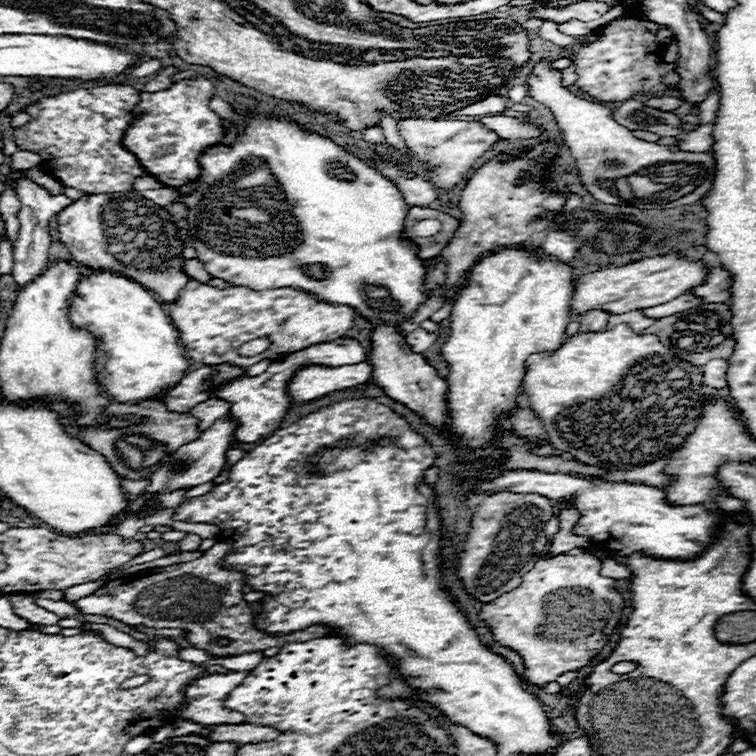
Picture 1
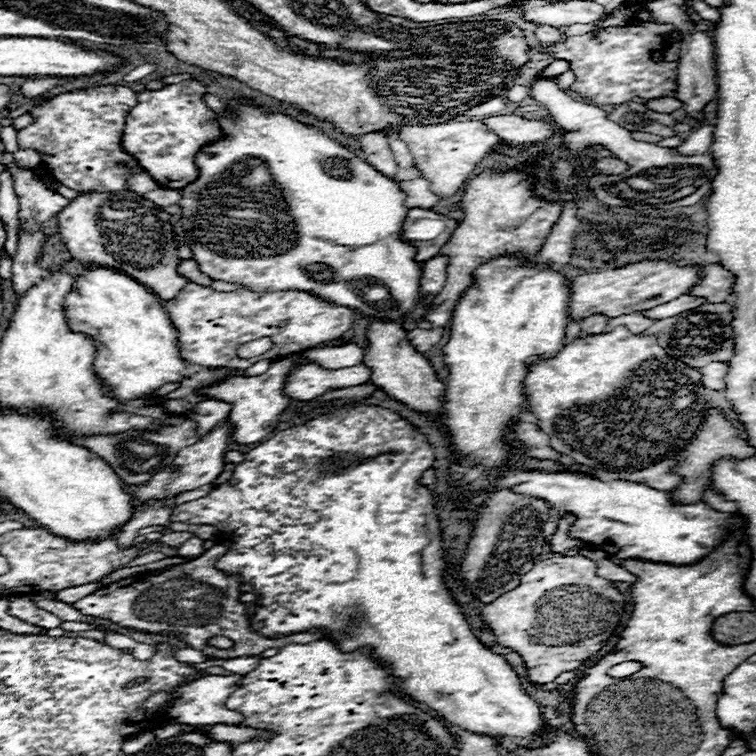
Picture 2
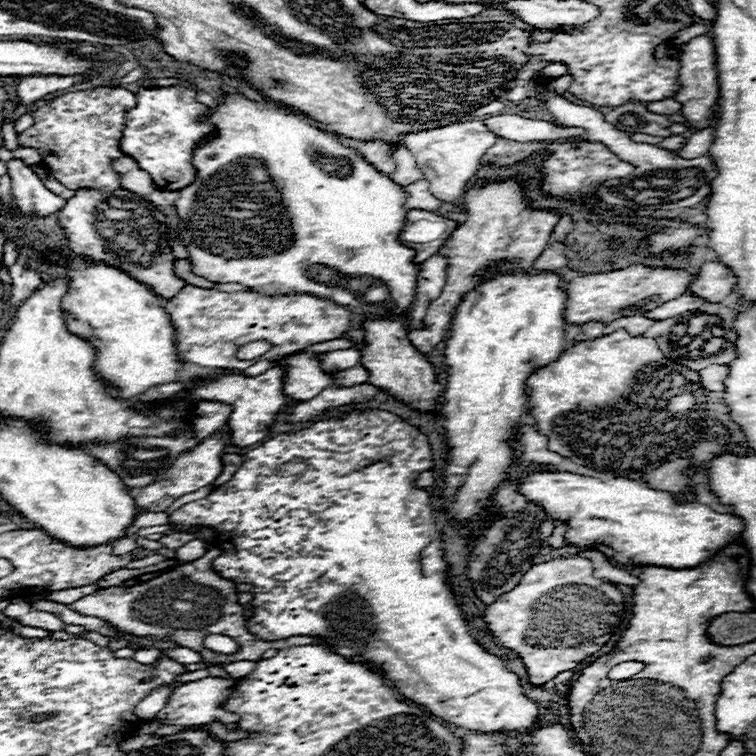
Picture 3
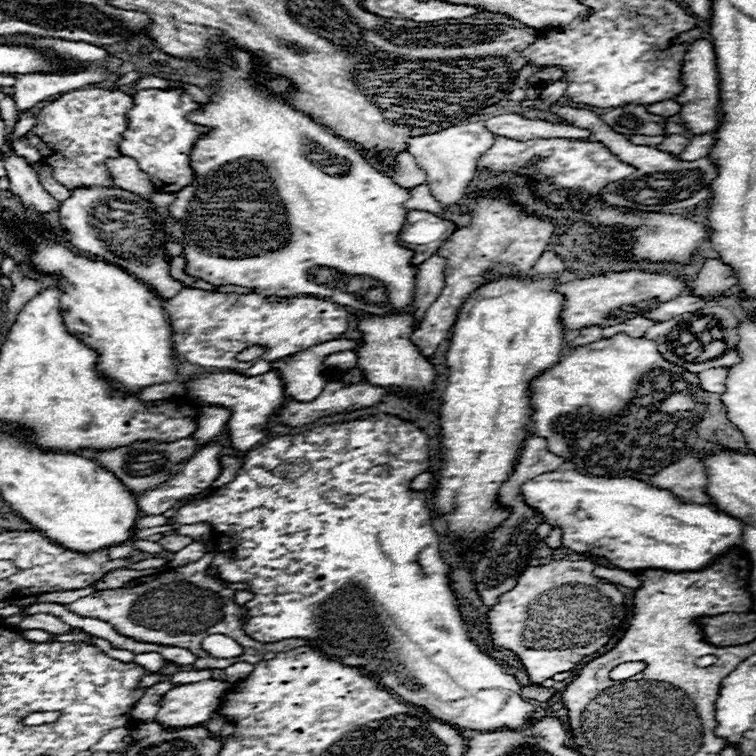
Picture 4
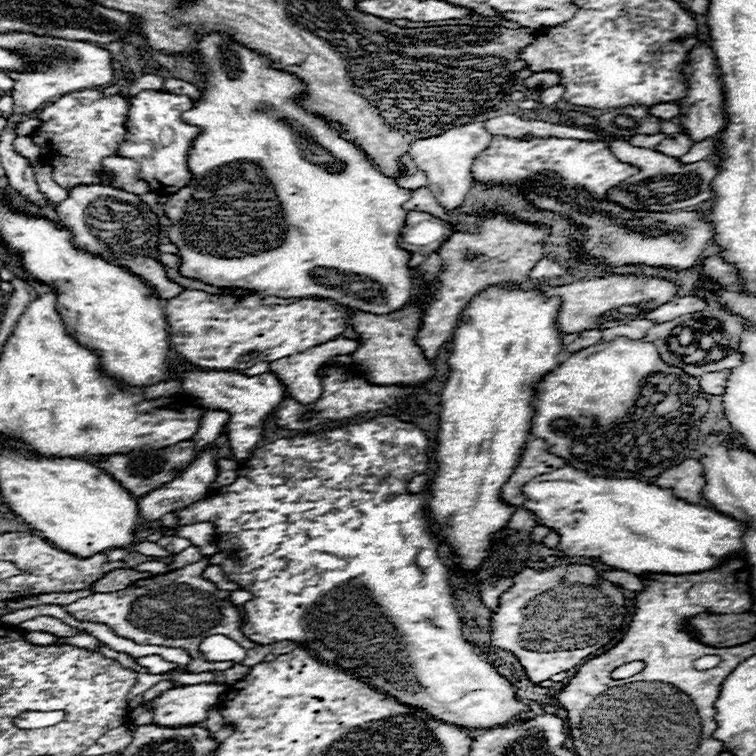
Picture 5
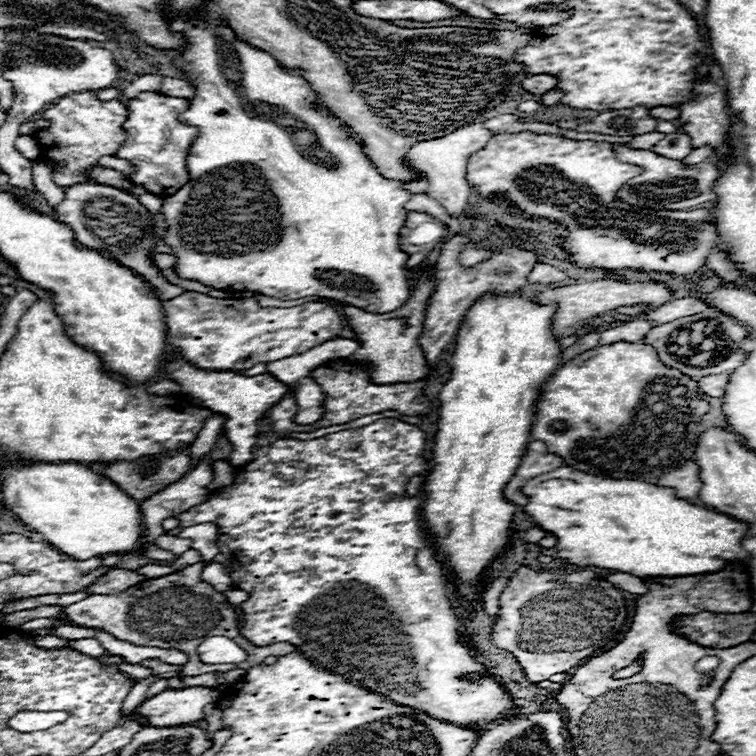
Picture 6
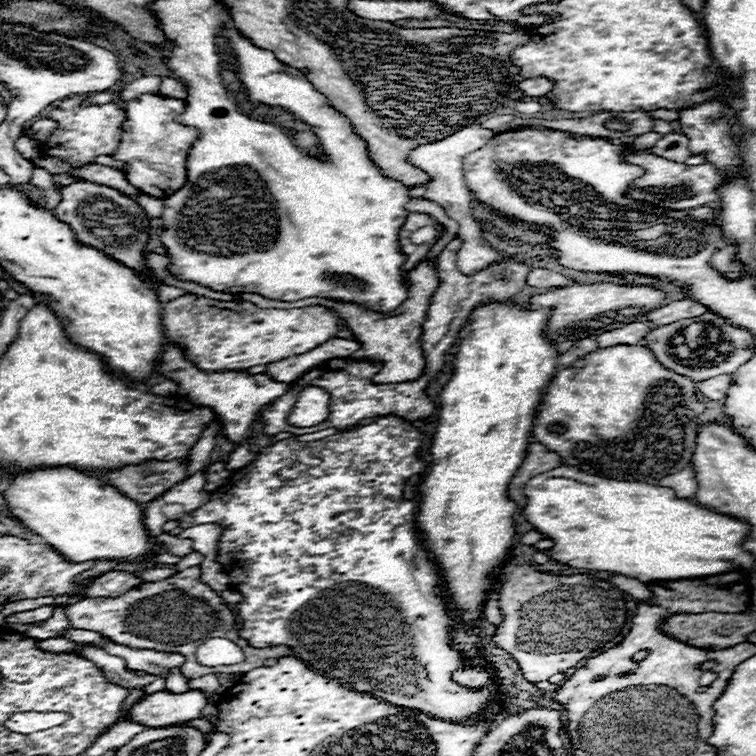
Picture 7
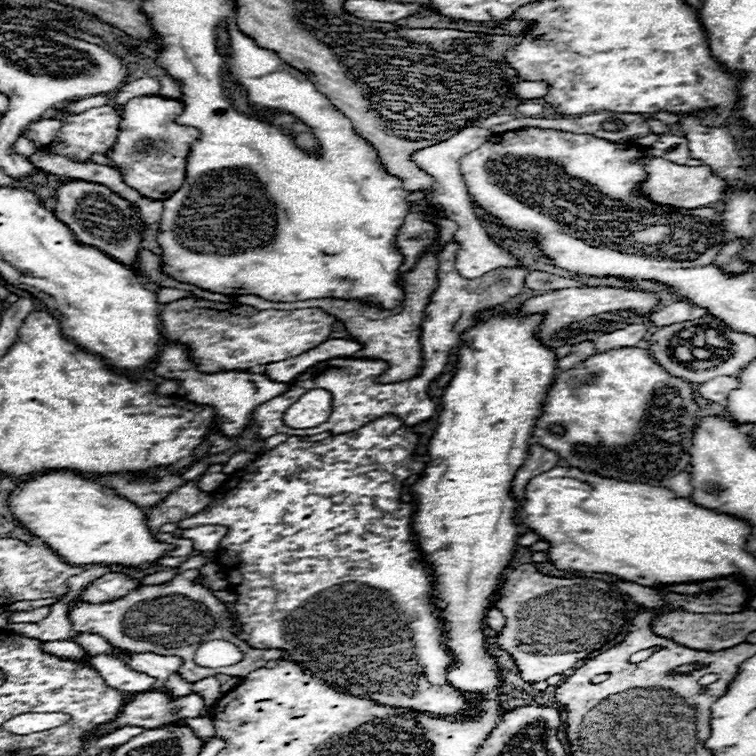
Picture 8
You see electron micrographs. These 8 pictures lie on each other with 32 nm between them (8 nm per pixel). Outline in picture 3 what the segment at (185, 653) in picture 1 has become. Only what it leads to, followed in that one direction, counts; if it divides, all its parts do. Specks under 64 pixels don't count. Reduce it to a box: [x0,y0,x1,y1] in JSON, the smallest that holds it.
[164,648,200,664]

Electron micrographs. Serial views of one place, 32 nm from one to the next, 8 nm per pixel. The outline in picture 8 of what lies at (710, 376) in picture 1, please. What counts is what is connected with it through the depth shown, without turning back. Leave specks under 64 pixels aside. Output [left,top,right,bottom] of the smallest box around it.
[696,376,740,406]

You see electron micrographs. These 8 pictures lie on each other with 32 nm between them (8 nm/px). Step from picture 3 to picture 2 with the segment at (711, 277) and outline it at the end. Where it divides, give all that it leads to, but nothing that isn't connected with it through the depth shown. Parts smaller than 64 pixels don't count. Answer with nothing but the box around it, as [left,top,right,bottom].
[690,264,734,302]

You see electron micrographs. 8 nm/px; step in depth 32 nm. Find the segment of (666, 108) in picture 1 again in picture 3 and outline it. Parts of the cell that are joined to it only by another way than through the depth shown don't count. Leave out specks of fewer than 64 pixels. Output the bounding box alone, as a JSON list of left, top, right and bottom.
[646,98,680,116]

